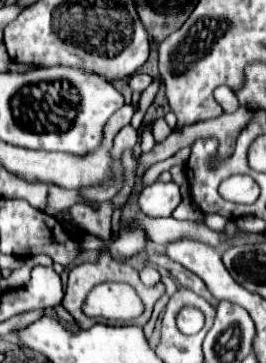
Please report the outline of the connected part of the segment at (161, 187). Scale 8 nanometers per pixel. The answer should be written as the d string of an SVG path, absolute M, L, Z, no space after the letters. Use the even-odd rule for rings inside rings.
M155 181L153 185L141 191L137 205L149 217L169 217L173 209L179 205L179 201L181 201L179 187L173 181L169 183Z

